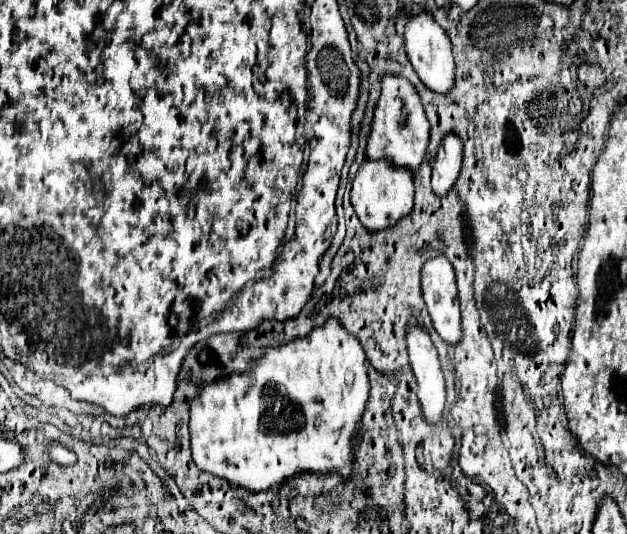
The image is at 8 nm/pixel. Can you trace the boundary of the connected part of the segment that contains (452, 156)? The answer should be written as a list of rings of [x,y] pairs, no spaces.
[[[449,132],[443,136],[441,146],[437,148],[437,156],[431,170],[431,184],[433,190],[443,196],[455,184],[463,162],[463,142],[457,134]]]

